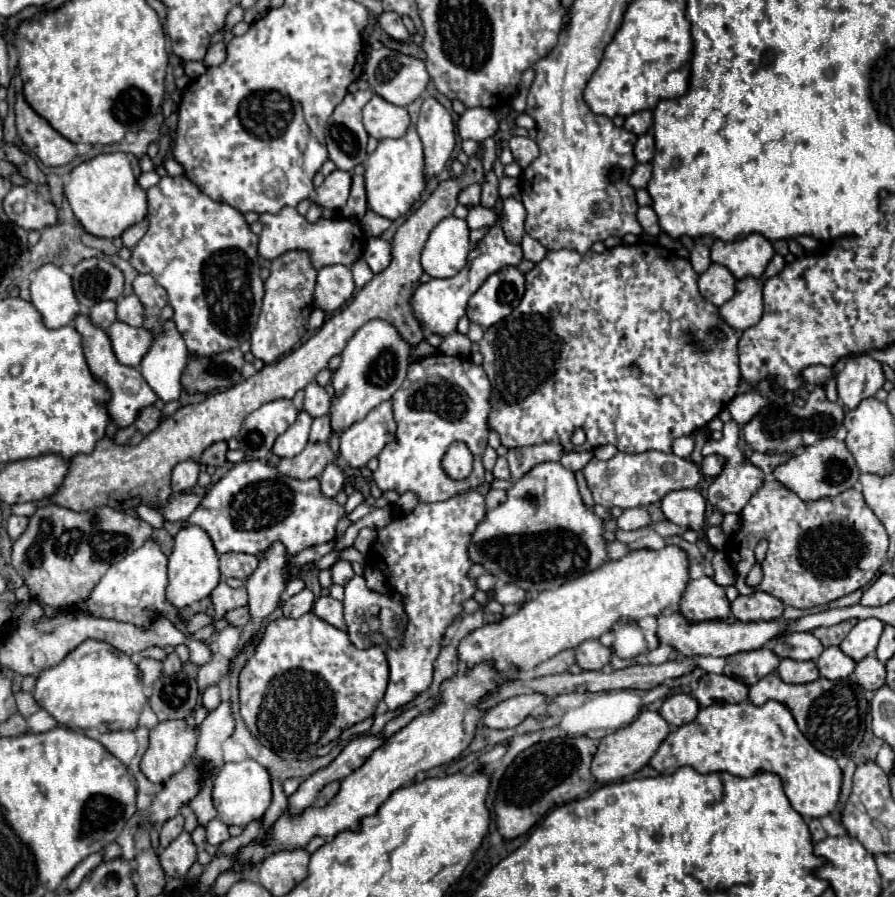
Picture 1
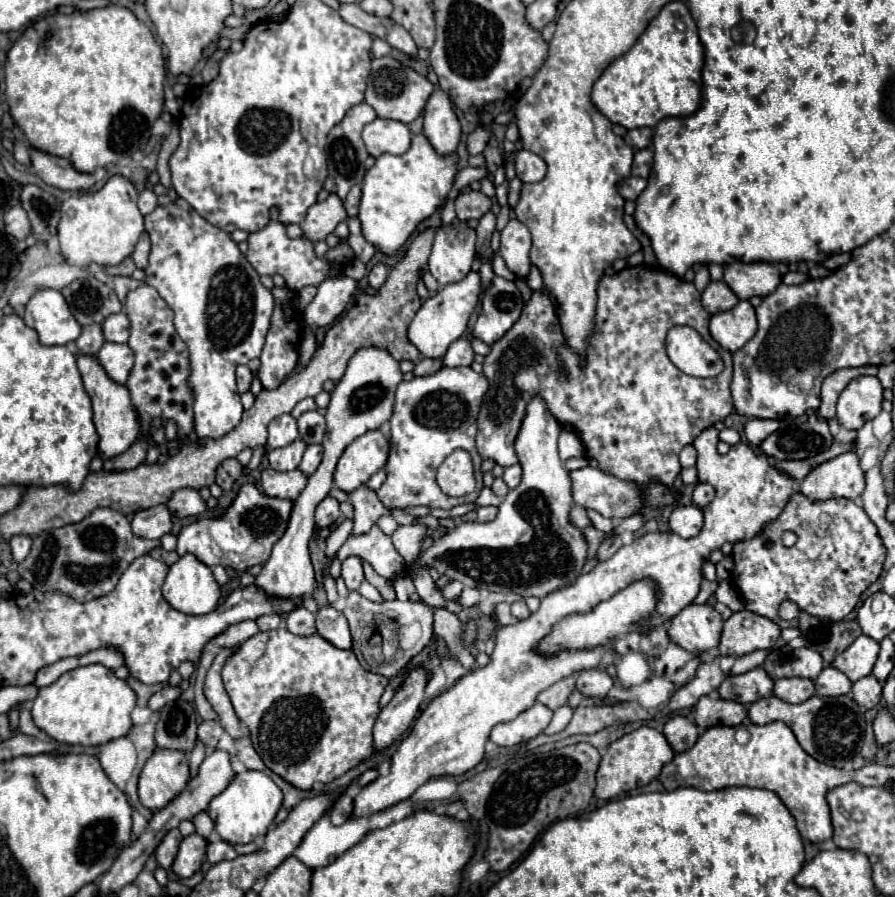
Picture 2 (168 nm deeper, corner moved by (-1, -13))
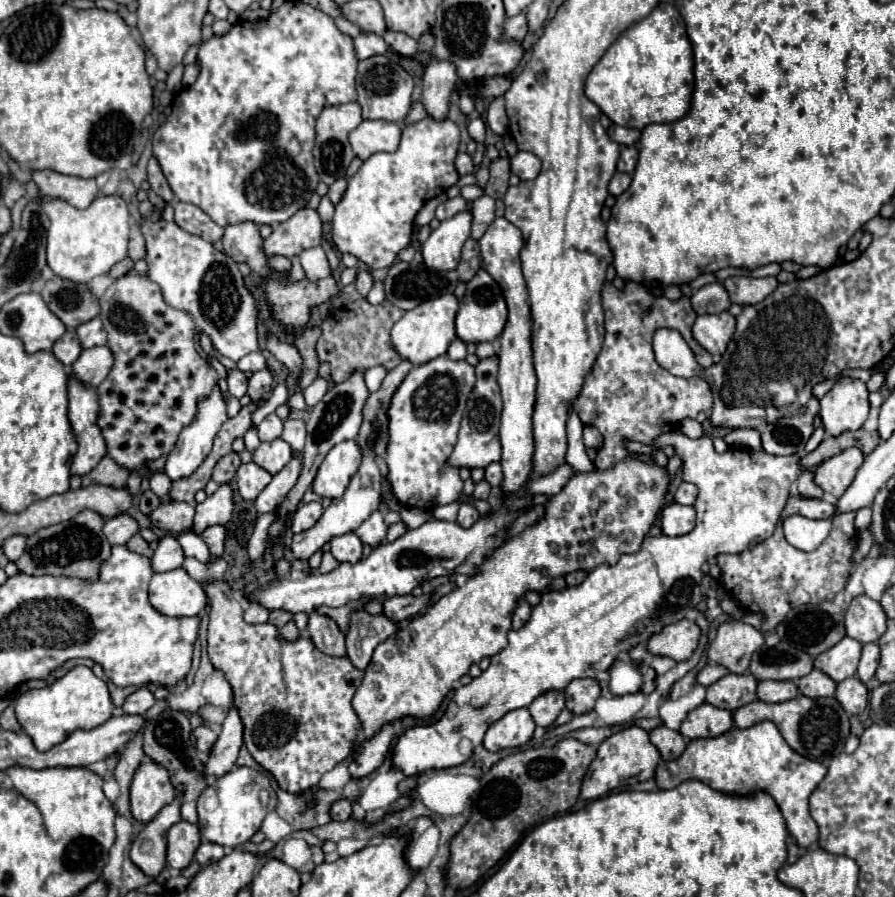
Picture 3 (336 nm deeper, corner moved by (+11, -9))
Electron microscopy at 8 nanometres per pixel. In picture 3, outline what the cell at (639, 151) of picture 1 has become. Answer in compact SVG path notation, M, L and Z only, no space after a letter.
M623 146L619 162L617 162L617 170L633 174L635 164L637 164L637 148L635 146Z

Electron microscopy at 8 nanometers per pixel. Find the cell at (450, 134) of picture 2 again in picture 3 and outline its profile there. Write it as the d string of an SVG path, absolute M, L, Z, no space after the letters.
M433 58L423 74L423 104L429 116L441 120L447 116L449 96L455 90L457 72L453 62Z

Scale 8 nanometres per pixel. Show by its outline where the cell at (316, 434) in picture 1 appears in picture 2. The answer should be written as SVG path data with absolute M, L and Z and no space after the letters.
M317 444L317 446L307 446L307 450L305 450L305 454L303 454L303 460L301 460L301 464L299 464L299 470L301 470L303 474L311 476L311 474L317 470L317 466L321 464L321 458L323 458L323 446L321 446L321 444Z

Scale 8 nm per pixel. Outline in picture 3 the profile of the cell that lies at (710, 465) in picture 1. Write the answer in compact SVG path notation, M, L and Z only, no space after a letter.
M683 482L683 484L679 486L679 490L675 492L675 502L693 506L695 500L697 500L697 486L693 486L693 484L689 484L689 482Z

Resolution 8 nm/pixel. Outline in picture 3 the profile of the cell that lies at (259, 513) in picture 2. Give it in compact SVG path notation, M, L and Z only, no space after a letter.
M165 536L159 540L153 556L151 556L151 568L153 572L167 572L167 570L175 570L181 568L185 556L183 550L177 542L175 536Z

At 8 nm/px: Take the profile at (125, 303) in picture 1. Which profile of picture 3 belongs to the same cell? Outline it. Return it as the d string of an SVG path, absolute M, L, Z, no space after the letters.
M93 318L81 326L77 326L75 330L81 348L93 348L93 346L103 346L107 342L107 334L103 330L103 324L99 318Z

